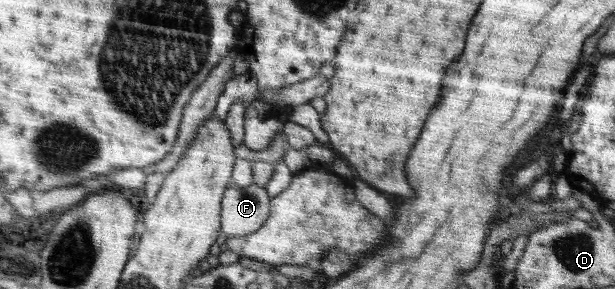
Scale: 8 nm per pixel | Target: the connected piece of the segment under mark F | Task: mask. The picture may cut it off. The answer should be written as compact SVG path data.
M233 184L224 193L223 237L243 237L261 229L270 214L270 198L264 187Z

